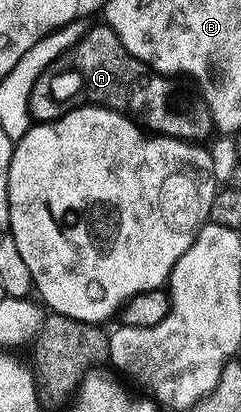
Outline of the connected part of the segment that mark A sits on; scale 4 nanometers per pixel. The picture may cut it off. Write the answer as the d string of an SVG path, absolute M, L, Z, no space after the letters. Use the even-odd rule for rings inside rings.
M90 27L85 39L65 52L35 84L30 114L37 124L49 124L78 108L96 106L128 116L150 133L168 136L170 140L205 142L209 135L214 135L211 110L200 91L189 93L181 88L180 79L162 76L148 64L142 64L126 50L113 28L100 27Z

